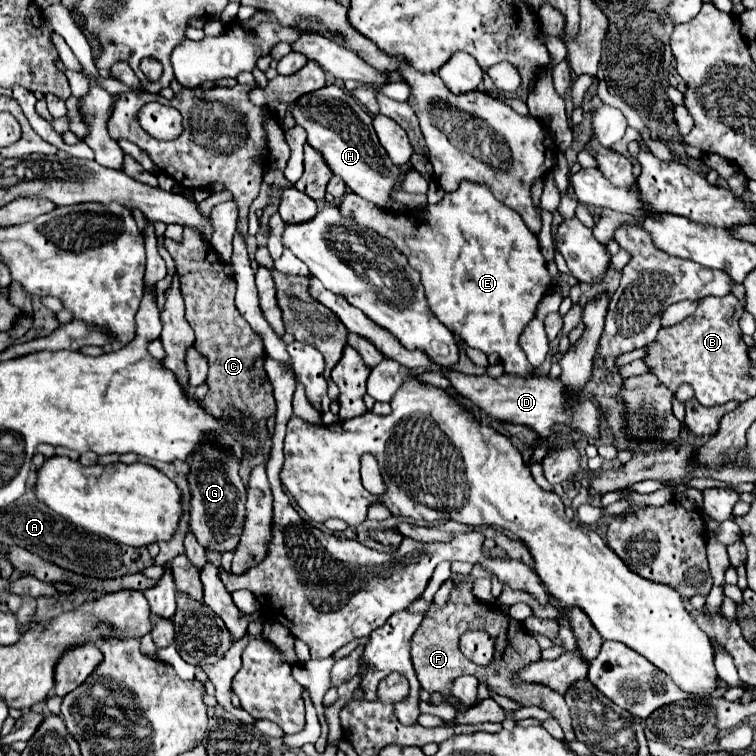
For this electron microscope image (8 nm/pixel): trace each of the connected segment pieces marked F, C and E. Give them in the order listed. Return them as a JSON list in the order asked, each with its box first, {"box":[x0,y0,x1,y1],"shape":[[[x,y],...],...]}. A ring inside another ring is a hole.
[{"box":[412,576,574,740],"shape":[[[466,576],[464,580],[456,582],[452,588],[452,596],[448,598],[444,608],[436,608],[434,604],[430,606],[430,610],[426,610],[424,620],[418,626],[418,632],[412,636],[412,662],[418,674],[418,680],[422,684],[422,688],[426,692],[444,692],[444,696],[448,696],[448,688],[452,688],[452,680],[456,680],[458,676],[470,674],[476,676],[478,680],[486,682],[488,688],[492,688],[494,692],[518,702],[520,706],[540,706],[546,712],[552,714],[552,718],[556,718],[564,730],[566,740],[574,740],[574,730],[572,730],[572,718],[568,712],[568,706],[564,704],[564,698],[540,684],[512,684],[510,678],[510,668],[524,668],[526,664],[532,664],[536,660],[540,660],[540,646],[534,638],[530,638],[522,628],[520,622],[516,622],[514,618],[510,618],[508,614],[504,614],[502,610],[482,604],[478,598],[472,596],[473,578]],[[466,630],[486,630],[494,640],[496,640],[496,656],[488,666],[476,666],[472,664],[458,648],[458,640]]]},{"box":[164,230,276,422],"shape":[[[184,230],[184,240],[178,244],[174,240],[164,240],[170,256],[176,262],[176,270],[182,284],[182,296],[186,302],[186,320],[196,334],[196,350],[206,356],[210,364],[208,372],[208,394],[206,408],[214,416],[224,416],[224,412],[234,406],[256,422],[274,416],[276,402],[272,396],[272,384],[264,372],[264,346],[254,334],[250,324],[238,314],[234,306],[234,284],[224,274],[224,264],[218,260],[212,246],[196,238],[194,230]]]},{"box":[340,180,558,374],"shape":[[[464,180],[464,184],[460,184],[456,192],[444,194],[438,204],[428,206],[420,214],[386,214],[352,192],[344,196],[340,210],[344,218],[356,220],[360,226],[372,228],[380,236],[390,238],[396,244],[396,248],[408,258],[410,266],[420,272],[430,310],[448,330],[456,332],[470,348],[482,350],[486,356],[496,352],[502,358],[508,374],[532,374],[534,368],[528,364],[522,348],[518,346],[518,336],[534,318],[540,300],[556,288],[558,278],[550,276],[546,260],[538,246],[538,238],[526,228],[520,214],[498,202],[486,184]]]}]

